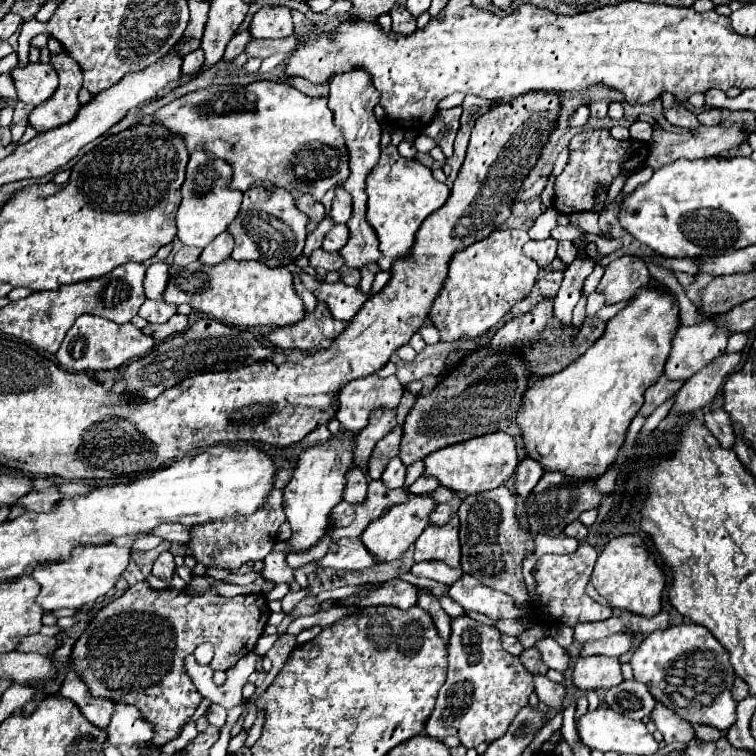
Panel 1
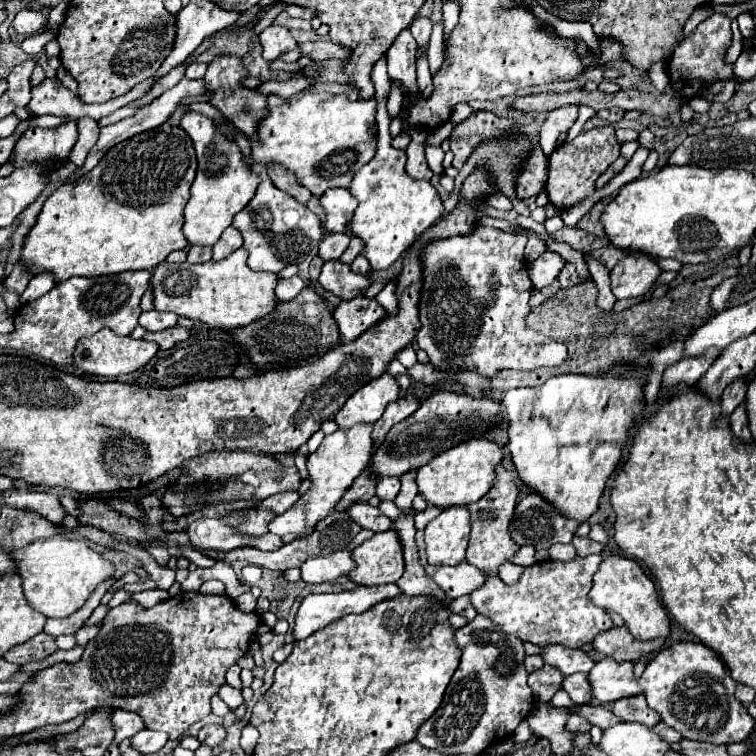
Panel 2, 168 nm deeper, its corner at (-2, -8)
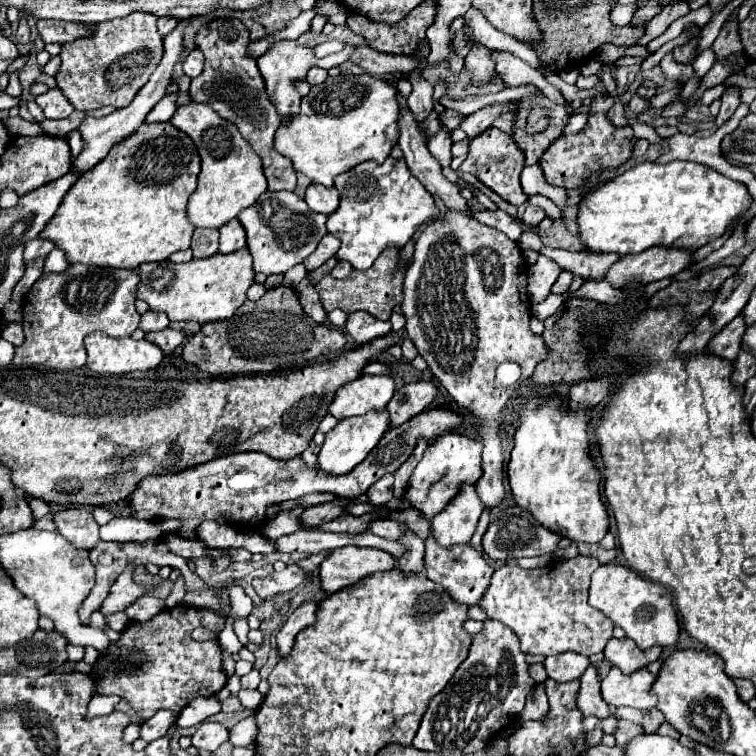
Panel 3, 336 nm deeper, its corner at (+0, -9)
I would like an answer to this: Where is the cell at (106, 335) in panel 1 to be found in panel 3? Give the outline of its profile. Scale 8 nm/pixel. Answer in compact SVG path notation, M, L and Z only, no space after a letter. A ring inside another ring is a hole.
M92 332L86 338L86 366L99 375L121 376L156 368L162 362L162 350L146 340L134 344L132 338L112 338Z

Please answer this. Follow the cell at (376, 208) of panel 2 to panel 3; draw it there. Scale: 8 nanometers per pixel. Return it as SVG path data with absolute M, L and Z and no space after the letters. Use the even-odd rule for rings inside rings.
M372 160L362 162L358 166L354 166L352 170L336 176L334 188L340 192L340 206L336 208L336 212L332 212L328 216L328 232L336 238L340 238L340 250L336 252L338 260L346 260L352 264L352 268L356 270L366 270L368 266L374 264L374 260L380 256L380 252L388 246L388 244L396 244L398 248L404 246L414 232L426 224L436 220L438 216L438 208L434 204L432 194L420 184L420 180L416 180L412 176L412 172L408 170L404 160L386 160L386 168L382 164L376 164Z

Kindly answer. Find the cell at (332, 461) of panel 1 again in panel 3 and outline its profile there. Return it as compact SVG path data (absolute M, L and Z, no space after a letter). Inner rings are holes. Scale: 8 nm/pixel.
M376 410L376 412L368 412L364 416L354 416L354 418L348 418L348 420L340 420L326 434L324 446L318 454L318 466L324 472L334 474L334 476L348 474L368 456L368 452L380 442L380 438L384 436L386 430L388 430L388 410Z

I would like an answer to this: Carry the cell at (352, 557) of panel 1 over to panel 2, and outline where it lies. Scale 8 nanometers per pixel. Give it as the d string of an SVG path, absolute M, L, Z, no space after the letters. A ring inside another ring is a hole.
M336 551L328 555L318 555L308 559L302 567L302 581L306 583L326 583L348 575L354 569L352 551Z

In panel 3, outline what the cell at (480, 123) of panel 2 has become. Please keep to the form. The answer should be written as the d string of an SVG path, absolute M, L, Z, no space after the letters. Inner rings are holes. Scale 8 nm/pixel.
M488 128L486 132L482 132L480 136L470 140L470 152L460 166L460 172L468 172L468 174L476 176L482 184L486 184L490 190L494 190L506 202L520 206L528 200L528 196L522 192L522 186L520 186L522 168L524 168L524 154L518 150L512 136L504 134L498 128Z

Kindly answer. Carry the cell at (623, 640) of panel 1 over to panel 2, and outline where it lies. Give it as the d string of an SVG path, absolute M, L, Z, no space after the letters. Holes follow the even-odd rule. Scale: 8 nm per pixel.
M546 645L542 647L542 659L548 665L554 665L562 671L562 675L572 673L588 673L594 667L594 661L582 649L568 649L562 645Z

